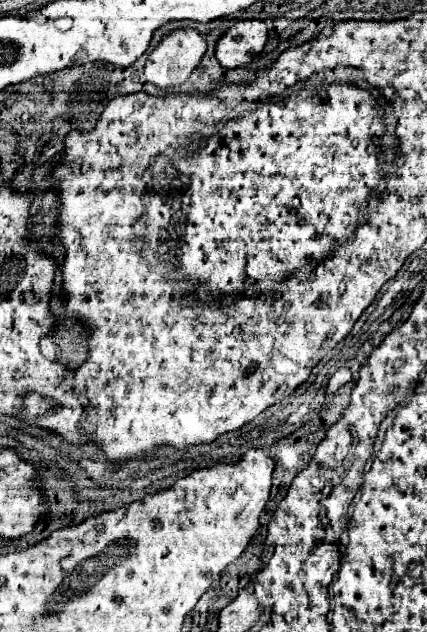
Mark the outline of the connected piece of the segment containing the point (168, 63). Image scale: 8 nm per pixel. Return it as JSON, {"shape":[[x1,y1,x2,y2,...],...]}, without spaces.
{"shape":[[174,30,148,56,144,76,162,90,180,86,196,70,206,48,206,40,196,30]]}

